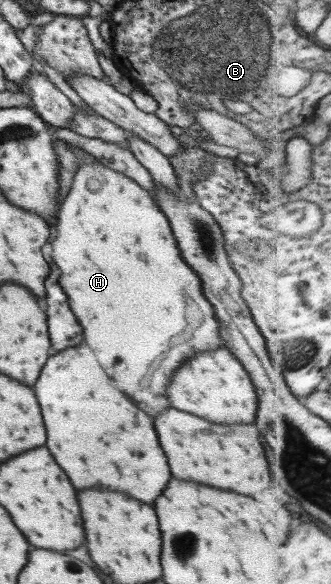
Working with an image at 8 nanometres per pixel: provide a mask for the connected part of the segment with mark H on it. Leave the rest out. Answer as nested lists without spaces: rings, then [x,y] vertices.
[[[98,160],[78,166],[67,195],[58,207],[50,260],[60,270],[58,282],[70,312],[82,328],[82,342],[92,350],[108,380],[114,382],[112,386],[128,394],[153,420],[158,412],[171,407],[166,386],[176,366],[192,358],[192,354],[220,348],[222,341],[212,305],[202,294],[200,278],[180,255],[168,219],[146,190],[113,171]]]

